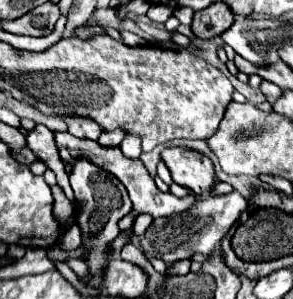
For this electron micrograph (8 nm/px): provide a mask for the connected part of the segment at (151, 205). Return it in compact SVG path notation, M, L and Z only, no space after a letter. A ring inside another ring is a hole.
M56 132L56 144L58 144L58 150L60 150L60 158L62 158L64 162L70 162L70 164L72 164L72 160L76 160L76 156L86 158L86 160L90 160L92 164L100 166L102 170L114 174L114 176L126 186L126 190L128 190L128 194L130 194L130 200L132 200L133 212L118 222L118 226L122 231L132 229L131 227L133 226L134 220L139 214L150 214L150 216L154 216L154 218L164 218L164 216L172 216L172 214L186 212L186 210L192 208L192 206L196 204L196 200L198 200L198 196L194 196L194 194L188 194L186 198L176 198L174 194L164 194L164 192L160 192L160 190L156 188L152 176L150 176L148 170L144 168L144 164L142 164L140 160L126 158L120 148L104 148L104 146L100 146L100 144L94 142L94 140L80 140L80 138L76 138L76 136L68 134L68 132Z

